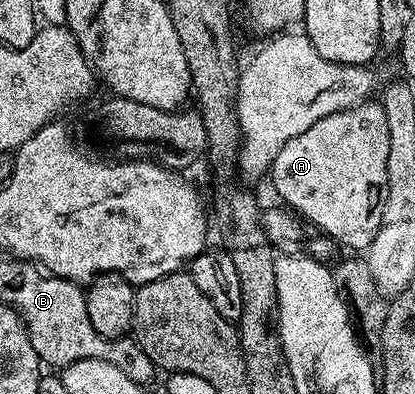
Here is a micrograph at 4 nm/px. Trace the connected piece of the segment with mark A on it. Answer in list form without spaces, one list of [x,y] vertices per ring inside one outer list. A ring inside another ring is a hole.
[[[372,103],[355,104],[352,108],[338,110],[338,114],[330,114],[319,122],[314,122],[314,126],[310,126],[310,130],[302,130],[302,134],[298,134],[298,138],[290,138],[290,142],[286,142],[286,146],[282,146],[282,150],[278,150],[278,158],[274,158],[270,169],[272,188],[285,200],[281,201],[291,211],[307,221],[309,225],[312,223],[316,230],[336,241],[337,245],[344,247],[345,244],[348,248],[360,248],[360,250],[366,250],[372,245],[378,230],[382,226],[382,210],[386,206],[386,190],[388,189],[388,183],[386,182],[386,158],[390,155],[390,130],[386,126],[386,110],[383,103]]]

